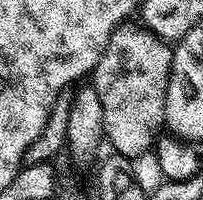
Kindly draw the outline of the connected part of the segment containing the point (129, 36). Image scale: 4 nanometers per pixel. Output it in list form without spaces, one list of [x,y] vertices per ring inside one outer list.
[[[131,21],[124,22],[112,33],[109,37],[109,45],[105,45],[105,53],[101,57],[101,61],[97,61],[95,70],[93,72],[93,84],[97,97],[101,97],[101,113],[103,114],[103,134],[106,142],[111,142],[110,150],[116,155],[124,155],[127,159],[132,161],[138,160],[138,155],[143,155],[147,150],[154,148],[157,143],[157,136],[160,134],[160,129],[164,126],[165,120],[163,114],[165,113],[165,97],[167,96],[167,86],[169,85],[169,77],[171,76],[171,62],[173,61],[173,47],[170,42],[161,37],[157,37],[152,31],[148,31],[141,25],[134,27]]]

